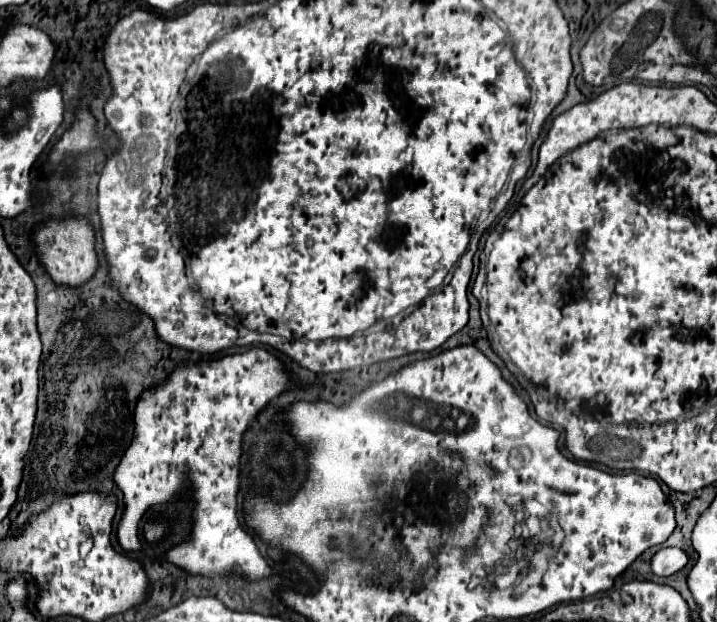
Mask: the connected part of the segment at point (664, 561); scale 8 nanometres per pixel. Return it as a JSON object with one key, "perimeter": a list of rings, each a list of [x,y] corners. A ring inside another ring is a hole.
{"perimeter":[[[663,547],[651,559],[651,569],[659,577],[673,575],[687,565],[687,555],[679,547]]]}

